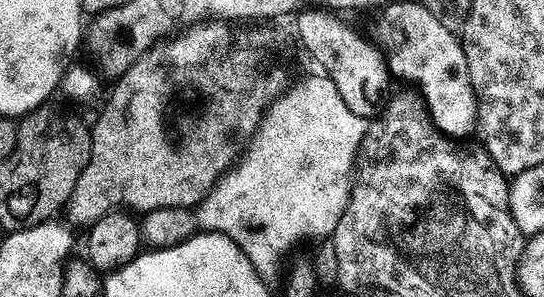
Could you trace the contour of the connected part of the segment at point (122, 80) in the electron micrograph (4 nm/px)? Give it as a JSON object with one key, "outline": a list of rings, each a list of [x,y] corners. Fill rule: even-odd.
{"outline":[[[199,21],[185,26],[146,49],[113,82],[116,84],[113,85],[112,92],[109,93],[108,100],[105,101],[104,108],[101,109],[100,116],[96,119],[96,124],[93,122],[90,127],[92,132],[90,161],[86,161],[86,169],[82,169],[82,173],[72,190],[72,196],[68,198],[66,204],[66,212],[68,211],[69,215],[67,218],[73,224],[91,225],[106,213],[117,209],[131,209],[133,212],[143,213],[154,209],[166,209],[167,207],[195,208],[215,189],[216,183],[228,171],[232,170],[234,164],[244,154],[248,144],[251,143],[252,136],[259,129],[260,122],[264,119],[264,114],[267,113],[273,101],[289,89],[290,80],[288,81],[287,69],[272,56],[272,43],[268,40],[266,32],[240,31],[235,35],[228,27],[231,26],[224,21]]]}

